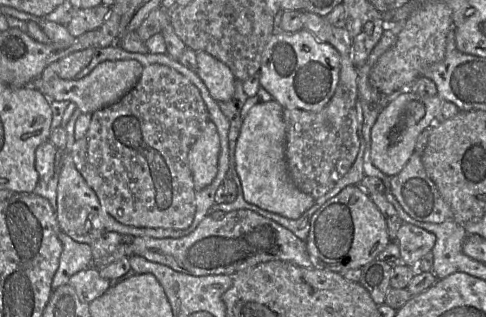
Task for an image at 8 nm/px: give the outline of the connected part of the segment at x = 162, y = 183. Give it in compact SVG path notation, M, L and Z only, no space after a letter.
M146 65L143 67L143 71L138 82L128 93L126 93L116 103L101 108L91 114L89 128L84 137L75 142L71 148L71 155L77 170L83 176L89 187L91 187L91 189L96 193L102 208L118 222L133 227L166 228L175 230L186 229L192 224L196 211L194 201L196 191L194 189L192 172L188 163L188 153L209 120L209 113L199 89L186 77L166 65Z

